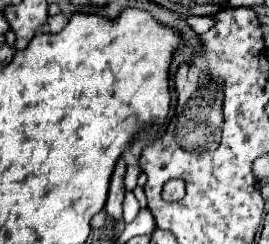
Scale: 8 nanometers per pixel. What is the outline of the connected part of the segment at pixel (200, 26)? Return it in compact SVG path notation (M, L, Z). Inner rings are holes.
M188 16L188 18L184 18L184 20L186 20L186 24L188 24L196 34L202 34L202 32L206 32L208 28L212 28L212 26L214 26L214 20L212 20L210 16L204 16L204 18Z

